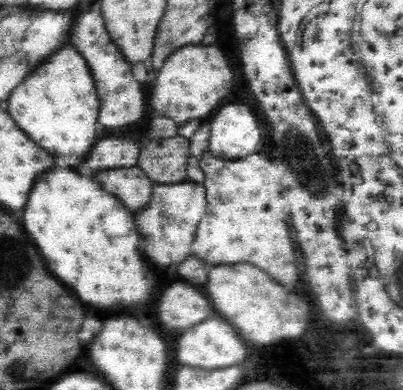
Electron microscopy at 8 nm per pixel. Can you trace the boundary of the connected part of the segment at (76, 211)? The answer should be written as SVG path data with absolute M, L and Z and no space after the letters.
M61 165L47 169L35 180L30 191L27 206L22 208L19 214L23 216L23 228L27 230L29 238L33 238L39 254L43 254L43 260L47 262L53 276L57 276L63 284L67 284L77 294L79 300L83 300L85 304L97 304L95 308L105 312L123 312L129 308L143 306L145 302L151 300L157 278L149 270L145 258L141 256L142 240L138 229L134 226L133 213L128 211L116 196L103 190L91 175L79 172L79 168L61 167Z

